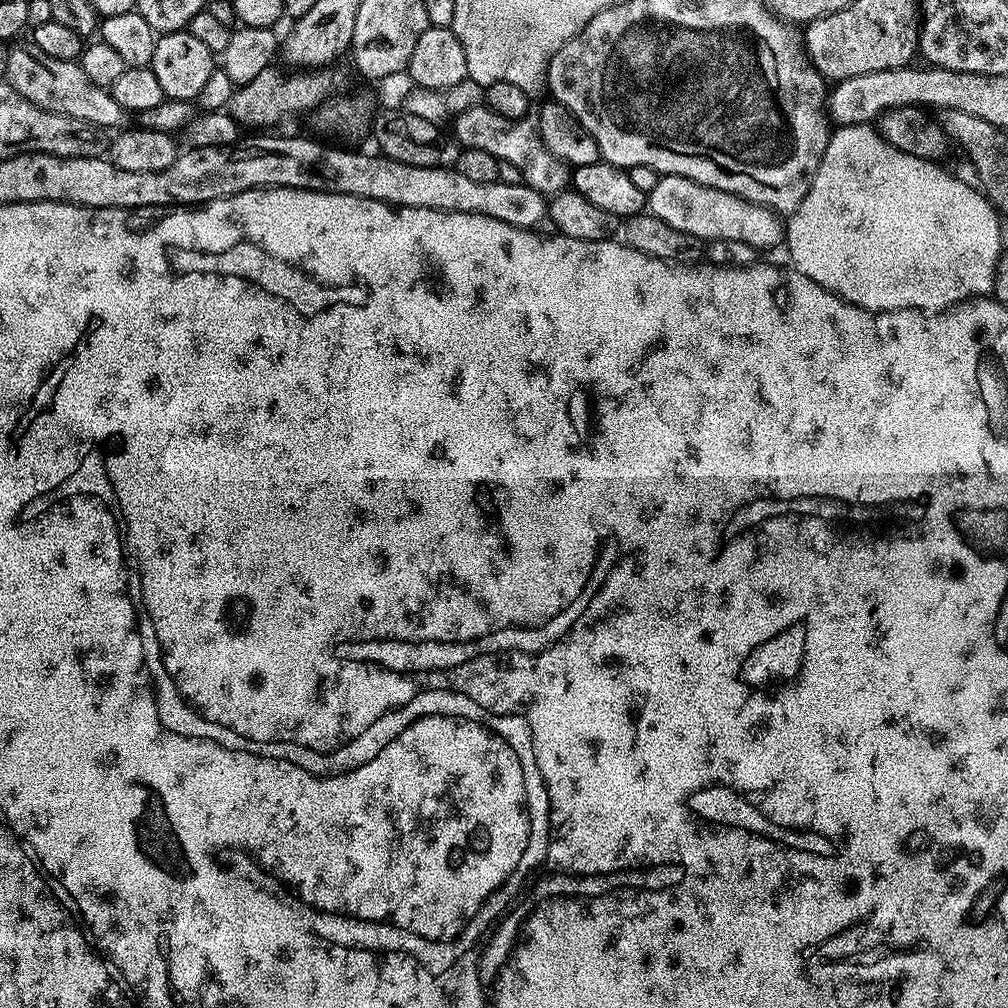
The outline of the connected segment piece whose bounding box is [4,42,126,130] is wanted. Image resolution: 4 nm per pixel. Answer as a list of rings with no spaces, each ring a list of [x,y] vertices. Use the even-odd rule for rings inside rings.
[[[13,43],[8,52],[8,61],[4,64],[6,83],[22,98],[34,102],[42,110],[50,110],[54,114],[62,114],[70,118],[78,118],[82,122],[91,124],[101,130],[115,129],[120,118],[125,117],[125,111],[114,102],[111,91],[102,86],[94,86],[90,78],[80,69],[75,60],[63,60],[62,58],[50,58],[50,54],[42,54],[31,43]]]

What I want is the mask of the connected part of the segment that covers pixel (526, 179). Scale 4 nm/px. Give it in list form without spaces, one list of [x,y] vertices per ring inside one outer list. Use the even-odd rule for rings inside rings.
[[[487,106],[471,108],[454,121],[461,149],[486,150],[494,159],[512,162],[521,171],[523,183],[545,194],[563,192],[570,184],[570,168],[546,148],[531,119],[511,120],[494,114]]]

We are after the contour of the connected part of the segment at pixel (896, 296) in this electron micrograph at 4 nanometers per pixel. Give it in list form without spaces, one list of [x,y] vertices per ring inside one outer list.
[[[846,124],[837,127],[828,137],[826,154],[822,154],[822,162],[816,171],[814,182],[802,198],[796,211],[791,213],[786,220],[786,245],[791,267],[797,272],[806,274],[818,286],[830,290],[835,296],[841,296],[846,302],[857,304],[871,312],[889,312],[903,308],[919,308],[926,312],[938,312],[941,308],[951,308],[961,300],[975,298],[991,293],[996,263],[1002,251],[1000,245],[1000,220],[996,208],[988,196],[979,187],[971,188],[964,180],[951,176],[944,168],[939,168],[939,163],[923,160],[914,154],[906,154],[894,146],[890,146],[880,136],[875,127],[868,124]]]

